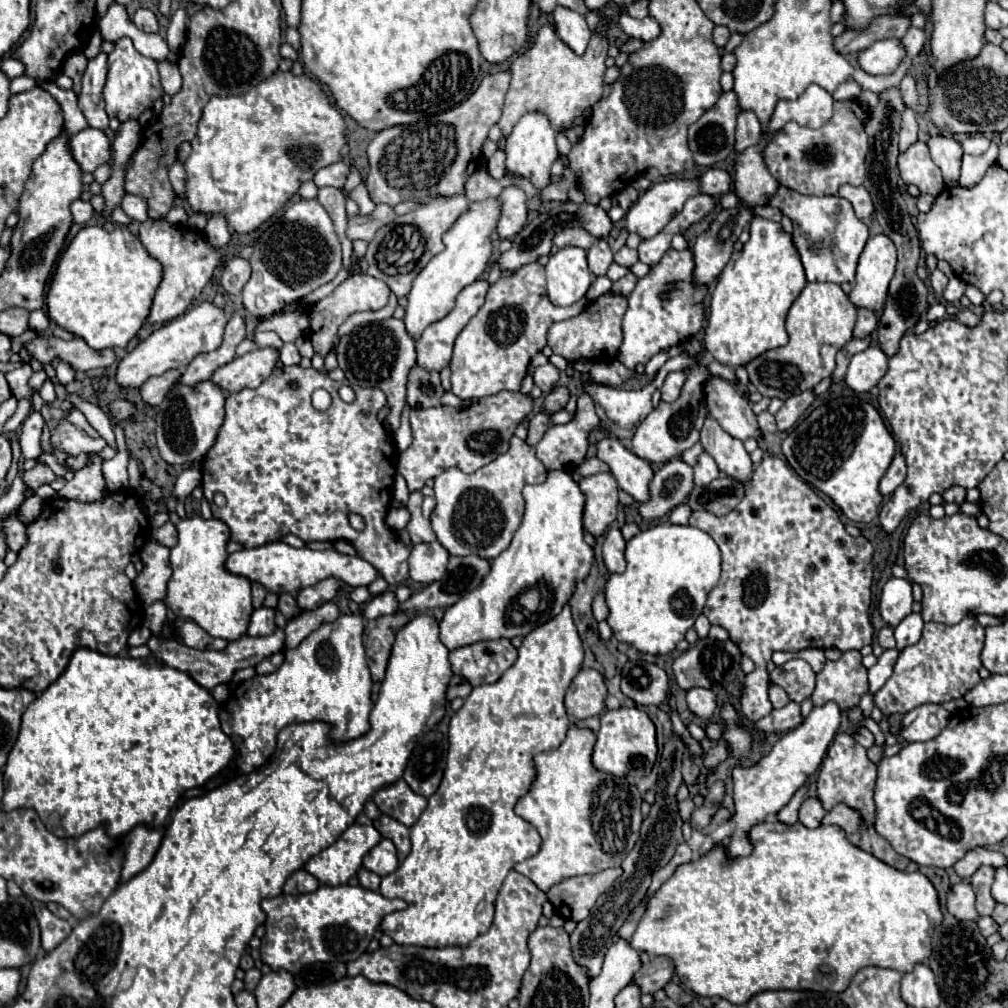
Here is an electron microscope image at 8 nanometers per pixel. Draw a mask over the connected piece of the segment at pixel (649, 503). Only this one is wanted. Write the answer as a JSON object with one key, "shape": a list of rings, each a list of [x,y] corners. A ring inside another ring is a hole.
{"shape":[[[674,458],[666,462],[652,478],[648,492],[650,498],[640,504],[638,514],[646,522],[654,522],[664,518],[672,508],[678,504],[684,504],[688,494],[694,488],[692,480],[692,466],[682,462],[680,458]]]}

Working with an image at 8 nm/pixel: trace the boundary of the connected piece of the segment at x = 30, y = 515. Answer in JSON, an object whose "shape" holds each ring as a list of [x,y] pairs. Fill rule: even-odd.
{"shape":[[[28,496],[20,504],[20,522],[24,522],[24,524],[34,522],[40,516],[42,508],[44,508],[44,500],[40,496]]]}

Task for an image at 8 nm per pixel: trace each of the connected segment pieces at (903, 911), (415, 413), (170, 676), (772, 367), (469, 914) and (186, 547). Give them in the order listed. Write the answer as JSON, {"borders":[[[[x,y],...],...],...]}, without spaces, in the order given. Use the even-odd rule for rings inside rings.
{"borders":[[[[760,822],[750,828],[750,842],[752,842],[752,854],[734,858],[732,862],[726,862],[726,852],[718,846],[714,846],[708,854],[704,854],[700,860],[692,860],[688,864],[680,864],[674,870],[674,876],[666,880],[646,902],[646,910],[642,920],[636,926],[636,932],[630,938],[630,946],[634,950],[642,950],[646,954],[654,956],[668,956],[674,962],[676,976],[680,982],[698,996],[720,996],[726,998],[732,1004],[744,1004],[754,994],[764,990],[814,990],[814,992],[842,992],[848,988],[852,976],[866,966],[880,966],[880,968],[892,968],[898,972],[908,972],[916,962],[924,962],[932,952],[932,930],[940,924],[942,912],[938,906],[938,894],[932,886],[932,882],[920,874],[920,872],[900,872],[896,868],[890,868],[882,860],[874,858],[872,854],[856,848],[850,844],[844,836],[844,830],[840,826],[818,826],[814,830],[808,830],[800,822],[796,824],[784,824],[784,822]]],[[[502,390],[500,394],[486,396],[480,400],[462,402],[460,406],[436,406],[436,408],[414,408],[410,414],[410,426],[414,442],[398,458],[398,474],[408,482],[410,492],[422,490],[428,478],[436,478],[446,468],[458,466],[464,472],[476,472],[490,464],[500,454],[508,452],[510,438],[520,422],[532,412],[534,400],[522,392]]],[[[78,648],[66,670],[60,674],[56,682],[52,682],[44,692],[36,696],[36,700],[26,708],[22,716],[22,728],[18,734],[18,740],[14,748],[10,750],[8,764],[4,768],[4,798],[2,798],[2,808],[6,812],[16,810],[16,808],[34,808],[46,828],[60,836],[60,838],[70,838],[70,836],[82,836],[84,832],[98,828],[100,824],[106,824],[106,830],[110,836],[122,836],[132,830],[132,826],[138,826],[140,822],[148,822],[148,826],[164,826],[176,800],[190,788],[202,786],[206,780],[216,776],[218,772],[226,770],[230,760],[234,756],[234,744],[232,740],[222,732],[220,728],[220,718],[218,718],[218,702],[214,696],[196,684],[190,674],[164,666],[160,660],[154,656],[150,658],[130,658],[130,656],[108,656],[90,648]]],[[[812,282],[800,292],[792,304],[786,318],[786,332],[790,342],[782,348],[768,350],[746,364],[750,382],[754,388],[768,398],[788,400],[804,390],[814,388],[820,380],[834,372],[836,352],[852,340],[852,330],[856,324],[856,306],[842,292],[838,284],[832,282]]],[[[566,604],[558,616],[534,628],[524,636],[518,648],[516,662],[494,684],[482,684],[472,690],[464,706],[452,716],[448,730],[448,764],[440,788],[428,806],[410,828],[412,850],[400,868],[382,878],[380,894],[402,898],[408,906],[400,912],[386,914],[380,930],[400,946],[468,946],[476,936],[484,934],[494,918],[494,902],[506,874],[514,864],[534,856],[540,850],[538,830],[524,818],[514,814],[514,804],[530,790],[534,770],[534,754],[550,752],[566,738],[570,720],[564,708],[564,694],[580,670],[584,650],[576,626],[572,622],[570,606]]],[[[192,514],[186,518],[174,516],[172,524],[178,530],[178,544],[170,550],[172,576],[168,582],[168,594],[164,598],[168,610],[194,620],[210,636],[236,640],[246,634],[252,616],[250,580],[226,570],[226,546],[230,542],[230,528],[218,518],[202,518]]]]}

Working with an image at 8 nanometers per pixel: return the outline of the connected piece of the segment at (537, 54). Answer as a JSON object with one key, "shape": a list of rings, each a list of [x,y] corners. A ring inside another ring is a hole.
{"shape":[[[542,26],[536,42],[526,50],[522,56],[518,56],[512,66],[512,80],[510,90],[506,94],[504,112],[498,122],[502,128],[502,134],[508,136],[516,122],[526,112],[544,112],[548,114],[552,128],[566,130],[570,128],[572,120],[580,116],[586,108],[596,104],[602,98],[604,90],[604,72],[606,72],[606,58],[608,58],[608,38],[602,34],[592,34],[590,44],[582,56],[576,56],[556,34],[552,26]]]}

